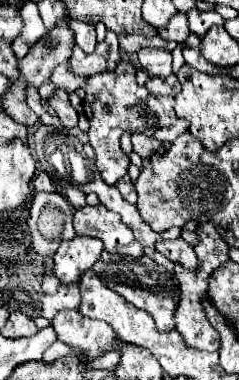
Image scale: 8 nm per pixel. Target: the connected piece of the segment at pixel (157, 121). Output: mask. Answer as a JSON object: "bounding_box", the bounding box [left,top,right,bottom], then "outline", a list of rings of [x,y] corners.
{"bounding_box":[84,61,188,171],"outline":[[[120,61],[118,67],[108,73],[98,73],[88,79],[86,83],[86,97],[84,97],[84,115],[90,121],[88,137],[90,145],[96,153],[96,165],[102,171],[102,159],[108,159],[110,153],[120,151],[120,137],[124,131],[130,133],[144,133],[146,137],[160,139],[166,143],[174,143],[174,139],[188,131],[188,123],[176,117],[174,111],[174,97],[156,97],[146,87],[136,83],[136,69],[128,61]]]}

